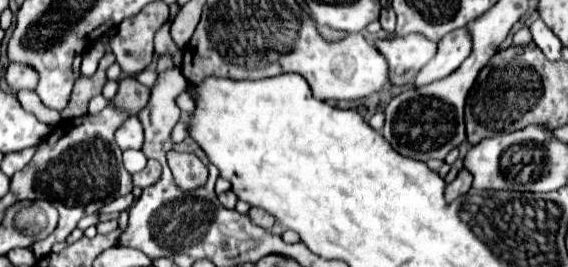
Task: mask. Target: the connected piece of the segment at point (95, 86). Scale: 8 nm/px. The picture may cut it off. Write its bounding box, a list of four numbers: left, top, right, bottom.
[61,51,115,121]

